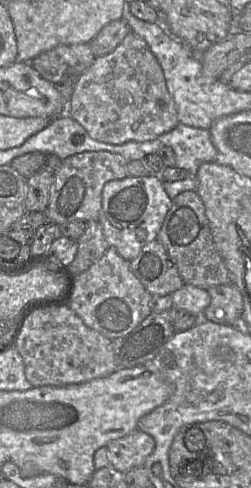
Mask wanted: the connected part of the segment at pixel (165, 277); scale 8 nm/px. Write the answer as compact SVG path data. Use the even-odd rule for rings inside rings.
M154 239L143 246L140 253L130 261L130 268L144 288L152 295L169 295L179 290L184 281L164 246Z

